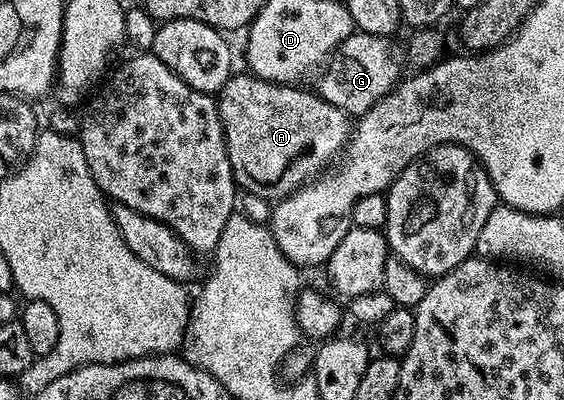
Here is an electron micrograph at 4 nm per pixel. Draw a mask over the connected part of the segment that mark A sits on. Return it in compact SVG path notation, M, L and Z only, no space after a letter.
M252 74L244 75L230 76L215 96L225 135L227 158L231 162L233 180L242 193L250 192L261 200L276 202L298 192L310 180L316 180L344 153L351 135L351 118L339 110L339 106L331 106L331 102L318 96L316 91L304 92L301 86L272 84Z

